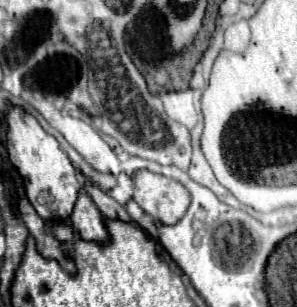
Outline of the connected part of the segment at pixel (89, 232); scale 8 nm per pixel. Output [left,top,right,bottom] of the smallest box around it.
[70,193,110,245]

